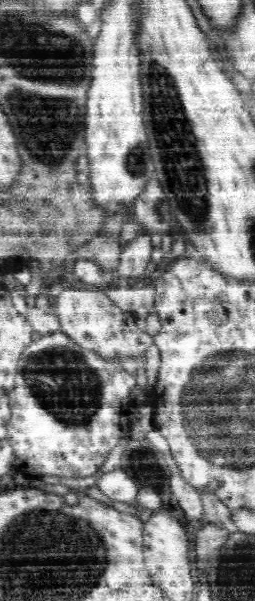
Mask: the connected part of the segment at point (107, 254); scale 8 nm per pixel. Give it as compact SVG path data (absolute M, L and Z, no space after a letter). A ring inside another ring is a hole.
M98 235L83 247L80 247L77 250L77 256L79 259L87 260L90 264L99 267L102 272L106 271L114 275L122 250L118 245L118 239Z

